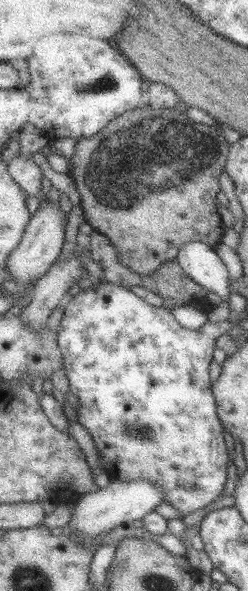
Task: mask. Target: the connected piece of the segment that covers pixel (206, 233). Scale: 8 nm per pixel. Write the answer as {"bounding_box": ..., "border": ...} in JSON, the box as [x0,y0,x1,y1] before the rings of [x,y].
{"bounding_box":[70,105,229,276],"border":[[[148,105],[138,107],[134,110],[112,119],[94,136],[78,139],[74,147],[74,153],[70,157],[71,178],[74,187],[80,196],[80,207],[83,212],[85,222],[88,223],[93,231],[106,236],[113,245],[120,265],[127,267],[138,275],[146,276],[159,269],[162,263],[174,260],[175,255],[186,242],[198,241],[206,245],[215,246],[220,243],[220,237],[225,231],[222,221],[216,210],[216,194],[218,189],[218,177],[225,169],[229,151],[229,144],[224,140],[222,133],[216,127],[202,125],[202,123],[192,122],[186,114],[178,113],[170,108],[150,108]]]}

